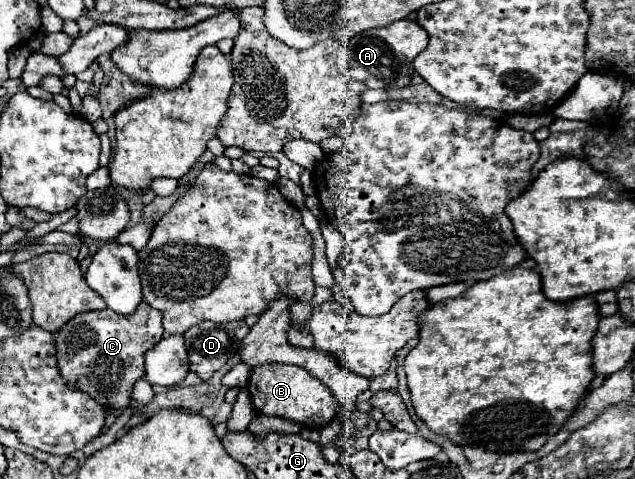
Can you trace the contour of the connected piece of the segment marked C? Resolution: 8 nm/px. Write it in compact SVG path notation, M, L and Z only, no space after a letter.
M139 304L135 314L121 316L109 308L97 310L97 312L85 312L81 316L75 316L61 332L55 334L57 340L57 362L61 376L65 382L81 388L89 396L95 396L99 404L107 404L113 410L125 410L131 402L131 390L133 384L145 376L145 352L151 350L159 340L163 338L163 326L161 326L161 312L147 308L147 304Z

